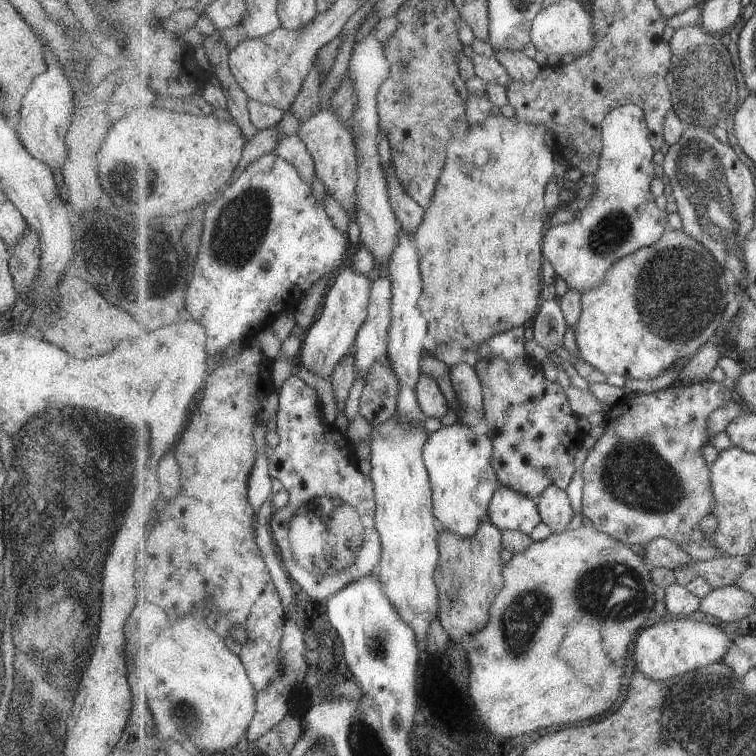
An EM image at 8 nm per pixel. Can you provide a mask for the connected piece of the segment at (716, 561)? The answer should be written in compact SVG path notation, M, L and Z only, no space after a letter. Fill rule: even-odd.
M717 556L711 560L697 560L675 570L679 584L688 586L695 578L707 578L714 588L735 585L741 572L749 568L749 556Z

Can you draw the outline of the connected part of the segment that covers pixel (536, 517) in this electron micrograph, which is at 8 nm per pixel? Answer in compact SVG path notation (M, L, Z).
M500 485L491 500L487 519L502 530L517 530L524 534L531 534L539 524L542 523L538 502L531 499L517 490L513 490L511 486Z

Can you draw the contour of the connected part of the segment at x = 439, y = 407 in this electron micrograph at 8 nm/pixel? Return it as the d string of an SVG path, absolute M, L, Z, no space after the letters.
M422 373L419 376L415 390L417 390L417 400L419 400L425 416L441 420L451 410L440 385L429 374Z

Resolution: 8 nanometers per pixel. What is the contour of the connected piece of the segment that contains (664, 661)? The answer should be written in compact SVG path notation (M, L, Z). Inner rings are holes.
M677 617L675 620L659 621L641 630L641 636L637 636L637 648L633 652L633 663L636 670L645 674L647 678L655 681L667 680L695 668L703 669L719 663L725 658L732 644L731 636L719 626Z

